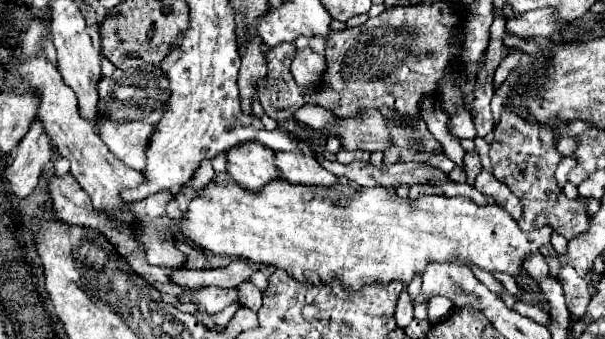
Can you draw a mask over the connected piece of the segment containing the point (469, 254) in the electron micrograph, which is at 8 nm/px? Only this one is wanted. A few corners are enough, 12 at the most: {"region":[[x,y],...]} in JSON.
{"region":[[215,173],[195,245],[357,291],[429,261],[511,277],[549,245],[499,205]]}

